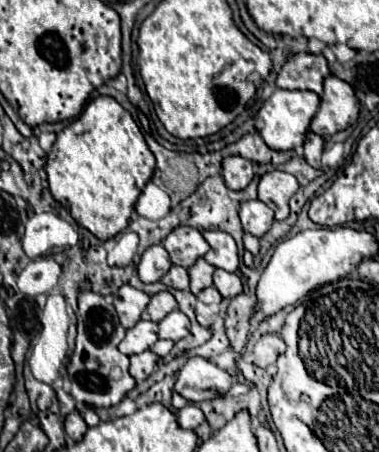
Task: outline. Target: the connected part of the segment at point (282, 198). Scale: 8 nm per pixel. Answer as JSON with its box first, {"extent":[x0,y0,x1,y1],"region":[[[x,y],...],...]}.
{"extent":[259,170,299,220],"region":[[[273,170],[259,180],[259,200],[265,204],[275,204],[275,220],[285,220],[289,216],[289,198],[299,190],[299,182],[293,174]]]}

